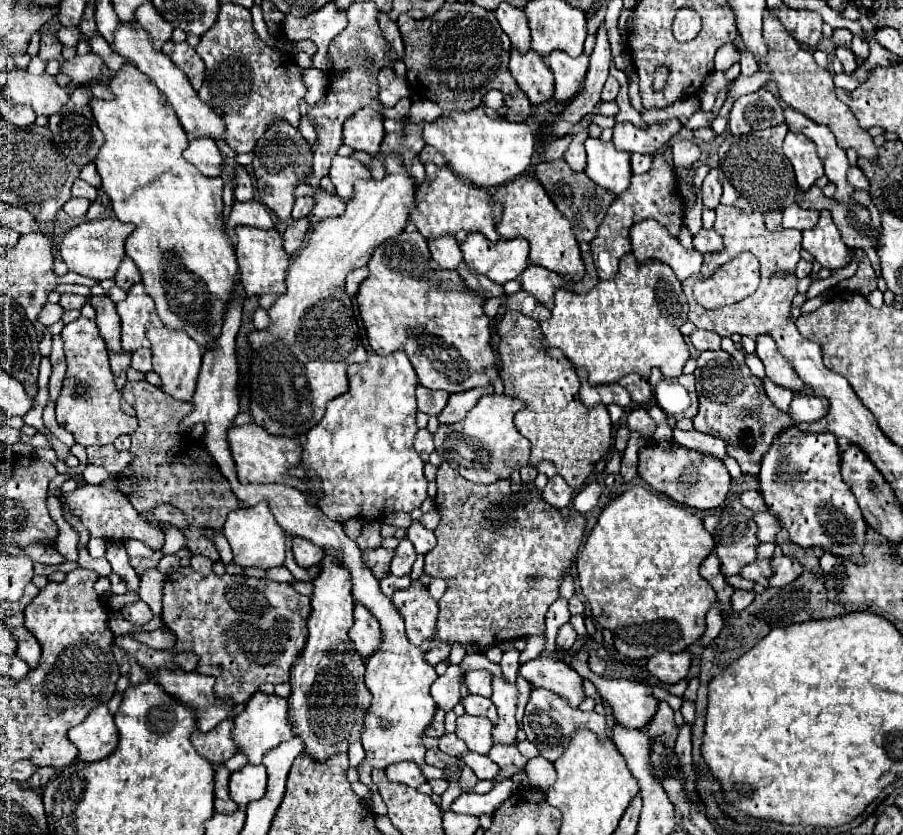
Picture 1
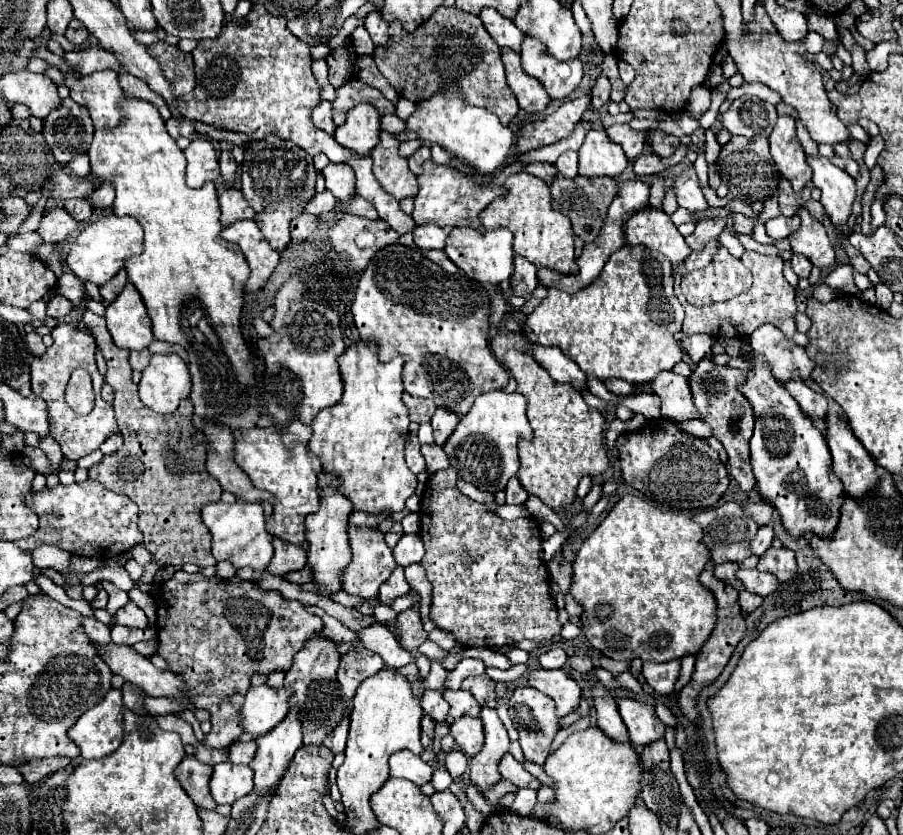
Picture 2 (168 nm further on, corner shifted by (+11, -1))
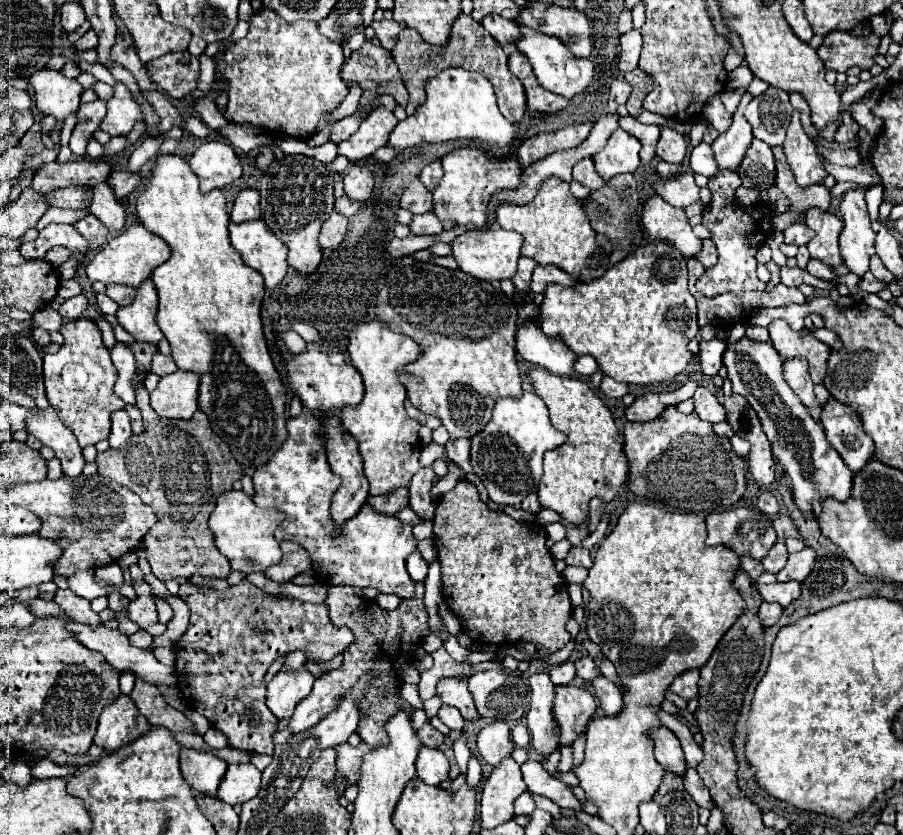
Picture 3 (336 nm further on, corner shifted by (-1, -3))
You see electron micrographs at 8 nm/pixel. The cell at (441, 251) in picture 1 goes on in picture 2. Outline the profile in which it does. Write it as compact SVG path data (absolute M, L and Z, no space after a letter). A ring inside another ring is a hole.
M432 223L418 225L414 227L414 243L420 251L432 251L432 249L442 251L446 243L446 233L442 227L436 227Z

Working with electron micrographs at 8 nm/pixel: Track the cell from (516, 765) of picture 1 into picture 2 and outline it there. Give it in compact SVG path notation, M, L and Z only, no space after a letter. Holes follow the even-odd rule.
M506 753L500 759L498 771L502 773L504 779L512 781L516 787L530 787L530 789L538 789L540 787L540 781L536 777L532 777L528 771L524 771L522 763L518 763L510 753Z

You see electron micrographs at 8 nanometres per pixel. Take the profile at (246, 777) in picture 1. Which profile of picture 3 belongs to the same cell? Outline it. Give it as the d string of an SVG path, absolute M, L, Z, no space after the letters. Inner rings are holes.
M252 763L228 765L228 771L218 787L218 797L228 805L242 805L256 797L262 773Z

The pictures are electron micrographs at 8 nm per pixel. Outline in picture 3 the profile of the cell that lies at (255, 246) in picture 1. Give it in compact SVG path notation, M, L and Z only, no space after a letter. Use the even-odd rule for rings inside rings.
M260 219L248 223L230 223L230 239L244 263L264 277L266 289L274 289L288 271L288 247L268 231Z

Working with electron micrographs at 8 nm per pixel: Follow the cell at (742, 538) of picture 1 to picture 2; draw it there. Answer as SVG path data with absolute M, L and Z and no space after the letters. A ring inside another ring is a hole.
M726 501L720 507L706 509L706 511L698 513L698 515L694 515L694 521L704 531L702 543L710 549L710 561L712 561L712 565L720 565L720 563L726 563L726 561L742 563L746 557L752 555L752 551L750 551L750 539L756 535L758 525L756 525L756 521L752 521L752 517L748 517L742 511L740 503Z

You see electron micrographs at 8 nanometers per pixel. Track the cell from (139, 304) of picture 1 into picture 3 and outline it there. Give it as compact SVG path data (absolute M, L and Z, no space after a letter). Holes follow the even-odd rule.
M148 279L136 289L134 301L118 309L116 319L130 335L136 337L136 341L160 343L164 335L156 323L156 309L158 309L158 291L154 283Z

